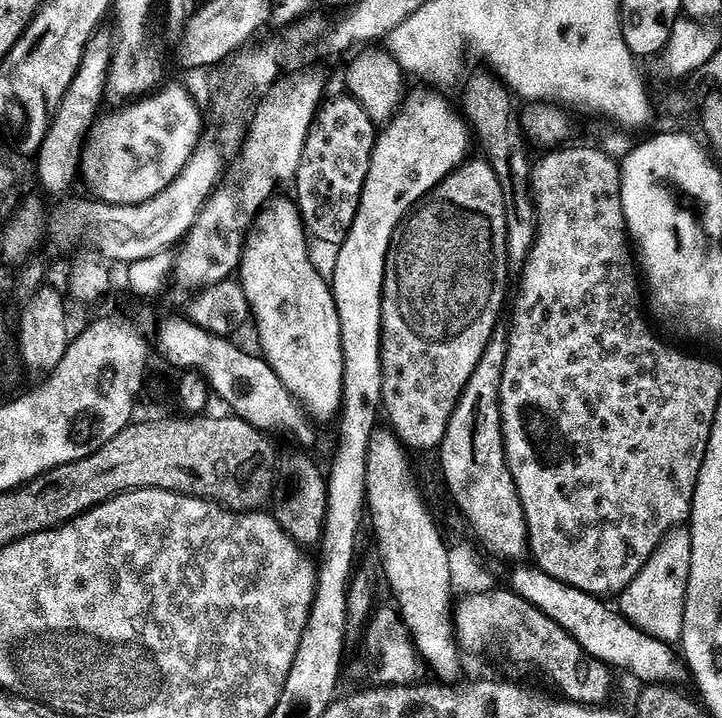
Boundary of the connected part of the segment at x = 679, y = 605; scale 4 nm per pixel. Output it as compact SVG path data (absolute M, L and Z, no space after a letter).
M684 526L671 530L648 559L648 564L635 576L634 582L618 598L621 615L646 635L673 646L679 645L684 636L691 553L691 531Z

